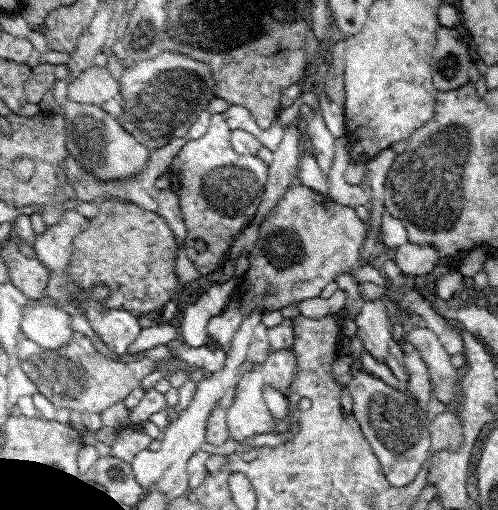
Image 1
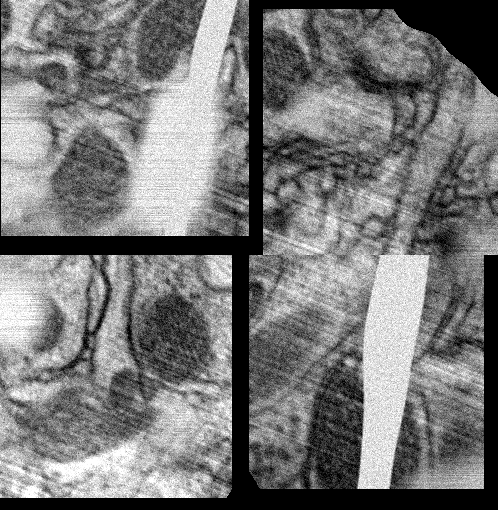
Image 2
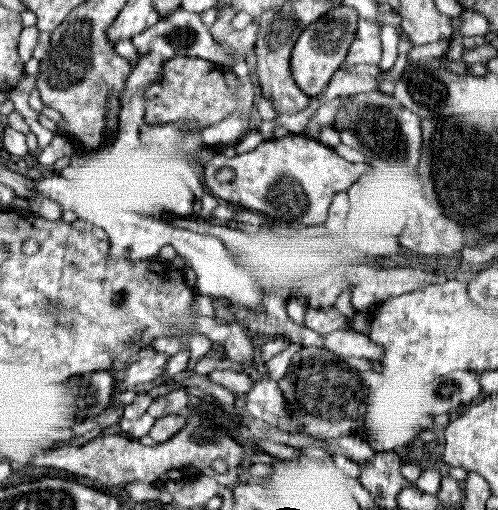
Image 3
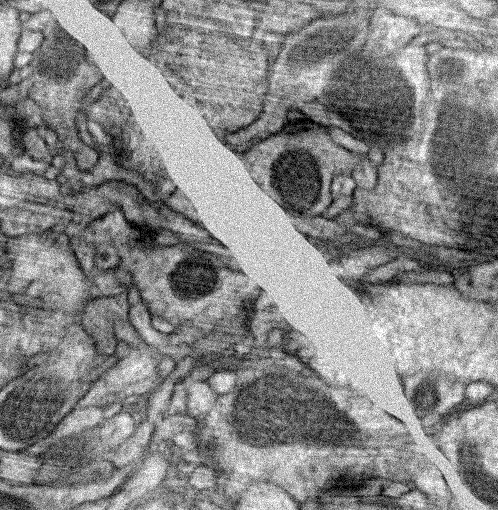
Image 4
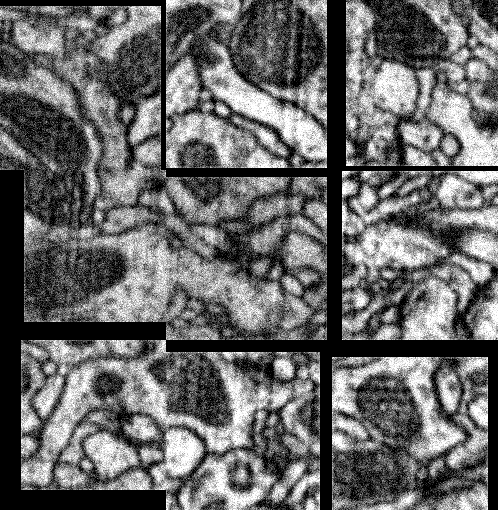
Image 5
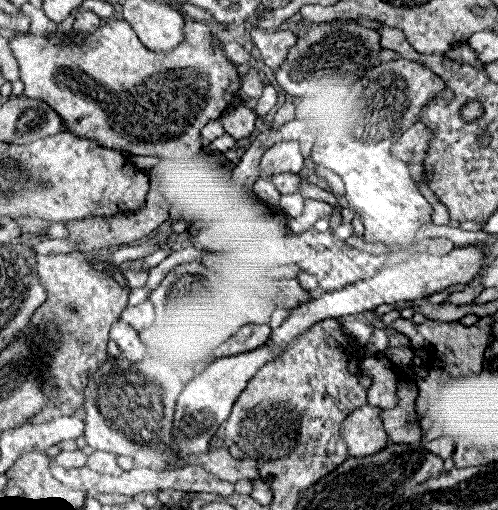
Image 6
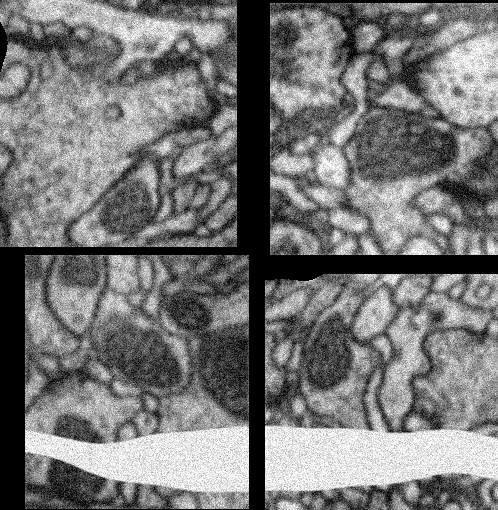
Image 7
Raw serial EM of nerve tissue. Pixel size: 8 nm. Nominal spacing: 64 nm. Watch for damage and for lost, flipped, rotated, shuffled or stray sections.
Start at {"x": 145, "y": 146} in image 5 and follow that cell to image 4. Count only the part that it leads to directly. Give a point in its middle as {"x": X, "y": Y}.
{"x": 343, "y": 185}

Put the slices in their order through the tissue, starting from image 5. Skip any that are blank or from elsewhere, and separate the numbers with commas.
5, 2, 6, 4, 1, 7, 3

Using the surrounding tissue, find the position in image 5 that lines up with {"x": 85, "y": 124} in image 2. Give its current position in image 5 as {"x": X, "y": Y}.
{"x": 225, "y": 425}

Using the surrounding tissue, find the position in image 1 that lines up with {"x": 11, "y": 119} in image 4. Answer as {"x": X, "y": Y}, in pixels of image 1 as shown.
{"x": 116, "y": 431}

